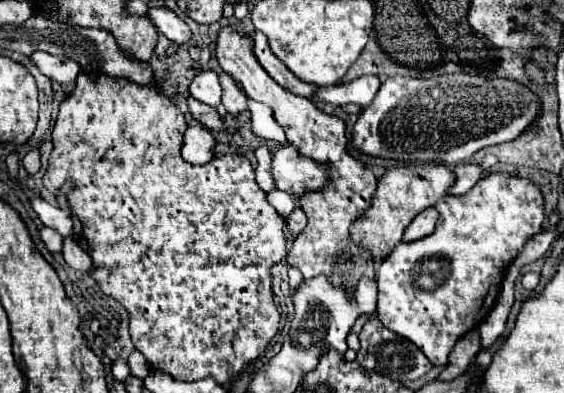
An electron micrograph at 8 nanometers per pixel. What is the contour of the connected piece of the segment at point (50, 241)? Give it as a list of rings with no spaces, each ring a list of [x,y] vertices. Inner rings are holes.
[[[42,226],[40,228],[40,240],[44,242],[44,246],[50,250],[50,252],[60,252],[62,250],[62,236],[52,230],[52,228],[46,228]]]

